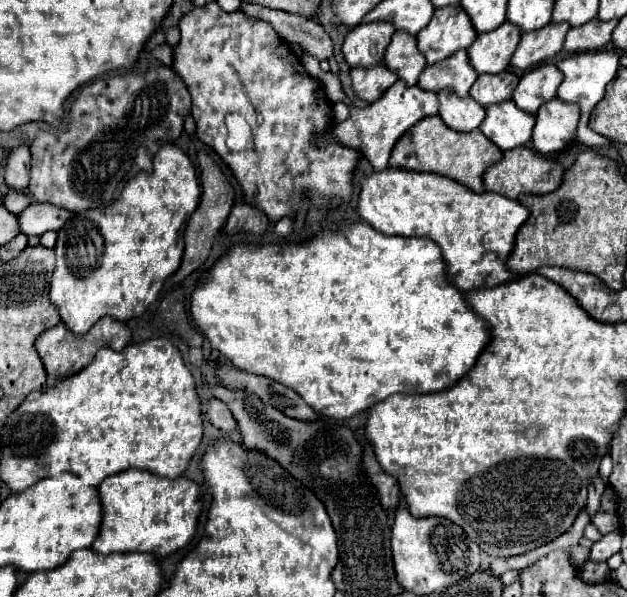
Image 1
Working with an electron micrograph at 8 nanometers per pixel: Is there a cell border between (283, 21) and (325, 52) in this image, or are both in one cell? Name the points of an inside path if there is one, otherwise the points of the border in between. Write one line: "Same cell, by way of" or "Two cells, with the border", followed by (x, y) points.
Same cell, by way of (302, 36)

